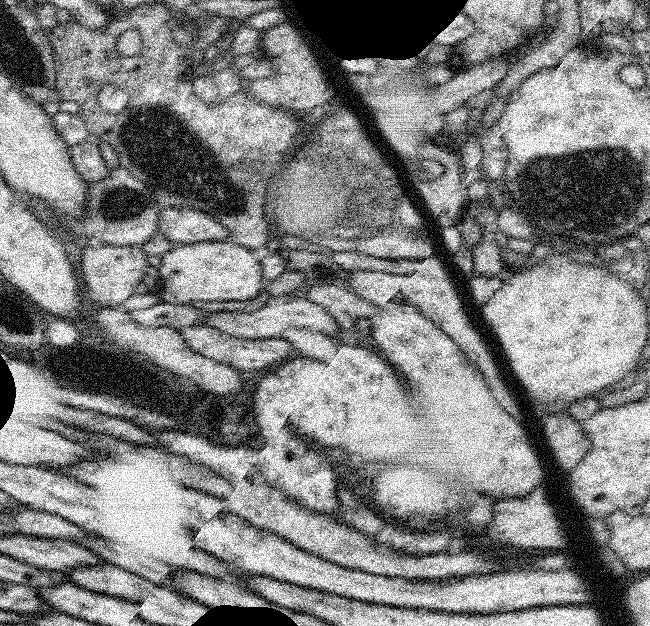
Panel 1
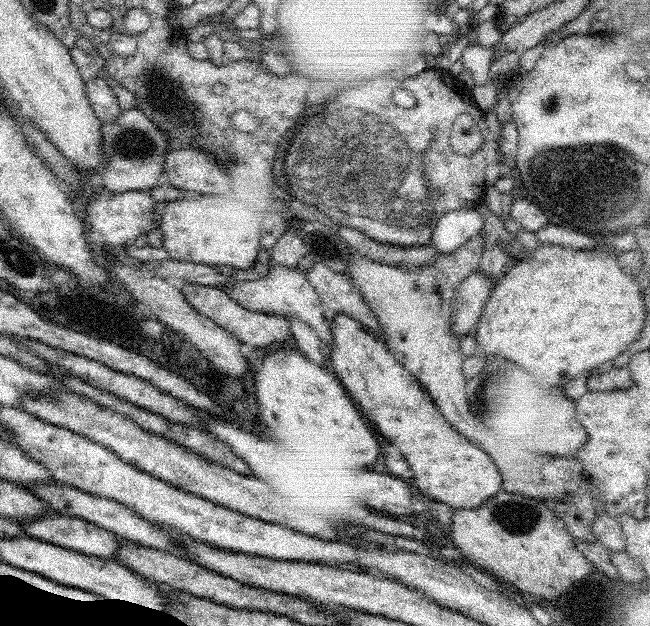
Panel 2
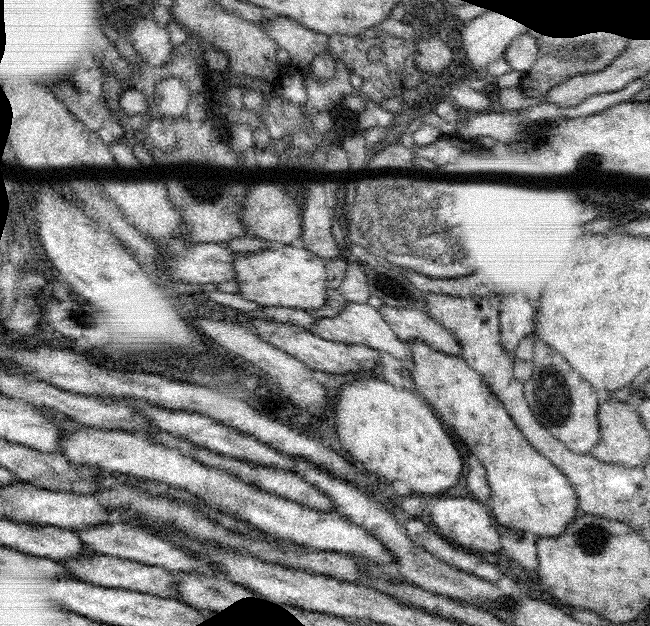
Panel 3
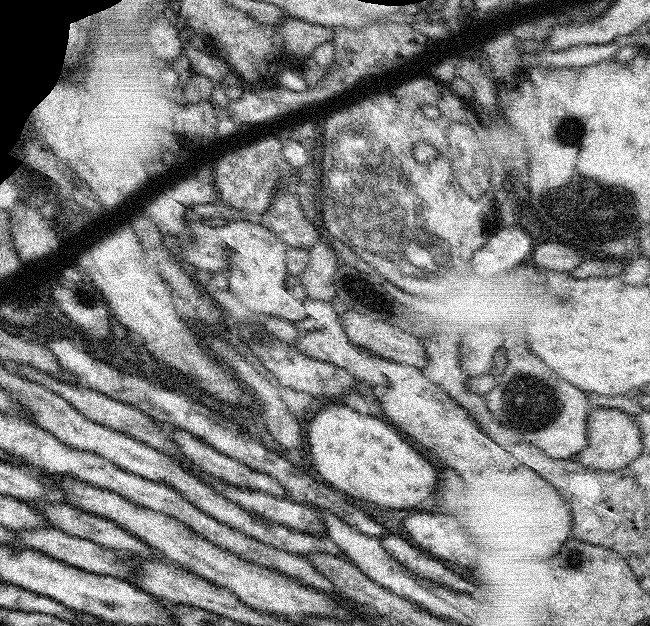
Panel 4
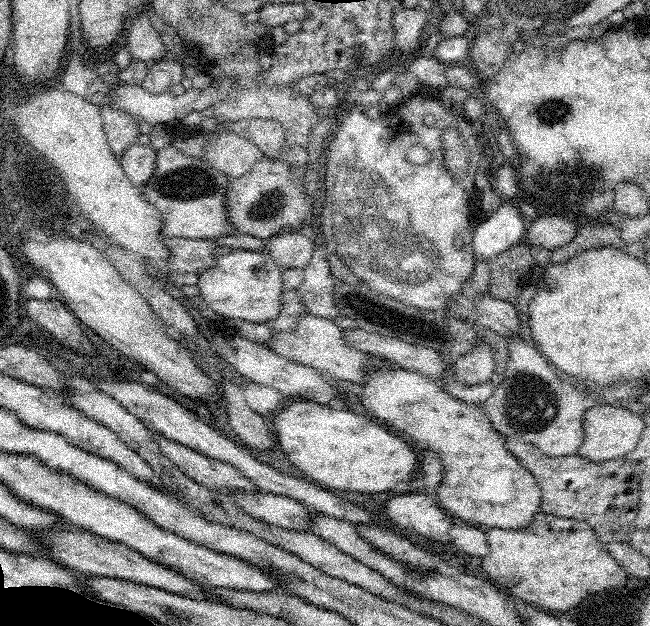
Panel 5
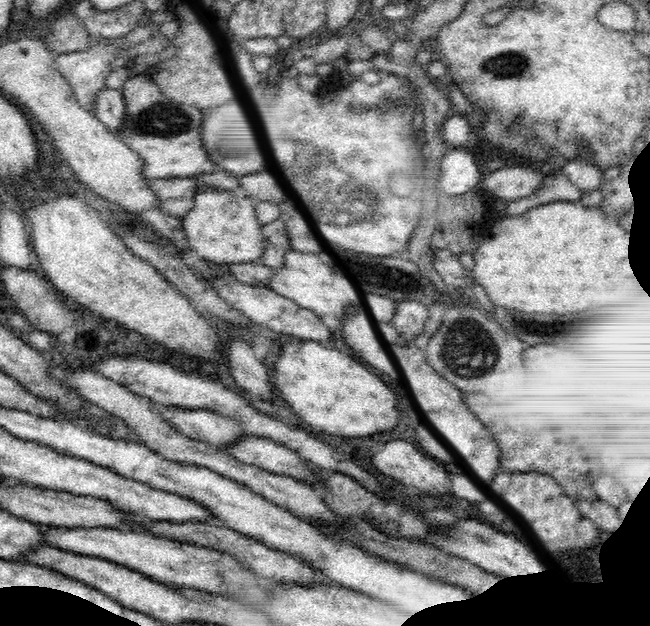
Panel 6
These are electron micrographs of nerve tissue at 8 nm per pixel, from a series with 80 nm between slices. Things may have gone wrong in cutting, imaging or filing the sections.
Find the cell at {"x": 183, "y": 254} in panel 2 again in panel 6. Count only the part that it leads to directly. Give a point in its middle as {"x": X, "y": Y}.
{"x": 222, "y": 228}

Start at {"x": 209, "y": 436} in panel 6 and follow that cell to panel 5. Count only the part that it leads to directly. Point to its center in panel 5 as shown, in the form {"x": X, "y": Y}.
{"x": 210, "y": 474}

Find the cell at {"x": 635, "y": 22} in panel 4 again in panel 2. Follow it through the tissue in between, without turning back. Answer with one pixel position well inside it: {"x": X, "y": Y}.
{"x": 528, "y": 32}

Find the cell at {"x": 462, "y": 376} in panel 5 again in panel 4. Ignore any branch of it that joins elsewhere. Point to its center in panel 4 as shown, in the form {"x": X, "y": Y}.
{"x": 481, "y": 341}

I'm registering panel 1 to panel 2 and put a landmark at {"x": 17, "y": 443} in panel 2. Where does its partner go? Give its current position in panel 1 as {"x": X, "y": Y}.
{"x": 26, "y": 492}

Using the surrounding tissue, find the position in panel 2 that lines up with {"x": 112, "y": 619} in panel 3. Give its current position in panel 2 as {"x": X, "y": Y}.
{"x": 29, "y": 566}

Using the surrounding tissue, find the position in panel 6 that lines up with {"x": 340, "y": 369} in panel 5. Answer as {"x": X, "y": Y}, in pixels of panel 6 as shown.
{"x": 316, "y": 302}

